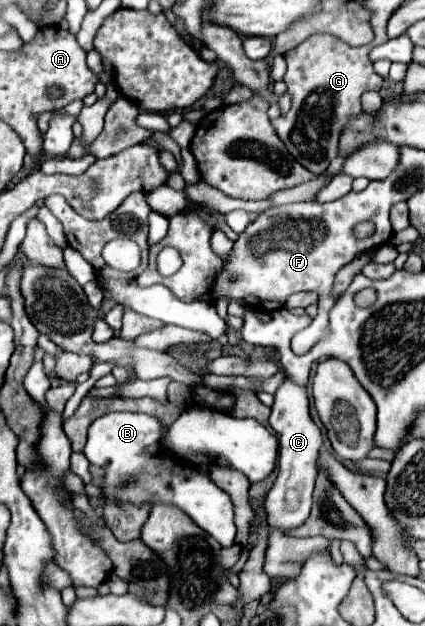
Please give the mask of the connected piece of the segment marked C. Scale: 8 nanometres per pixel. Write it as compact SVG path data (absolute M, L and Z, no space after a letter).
M284 379L284 383L278 387L274 395L274 405L270 413L270 427L274 429L278 439L278 477L272 483L264 505L268 513L268 525L272 529L280 529L282 533L300 527L310 515L314 477L316 477L316 459L320 453L322 439L320 439L318 425L310 417L308 405L310 401L306 389Z

